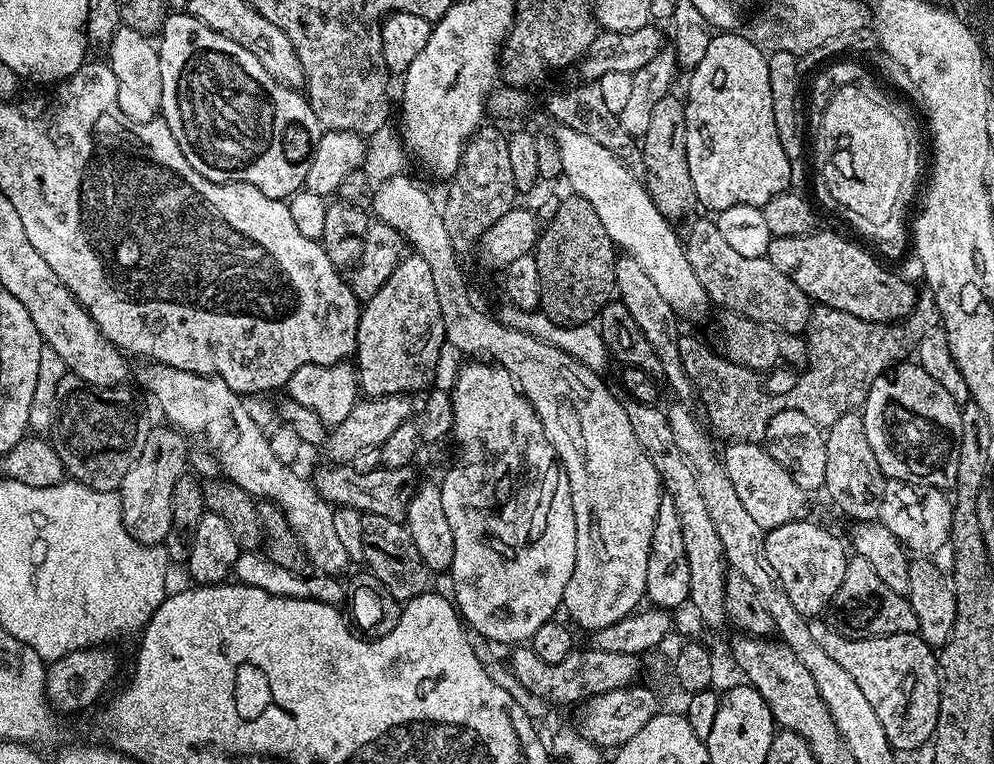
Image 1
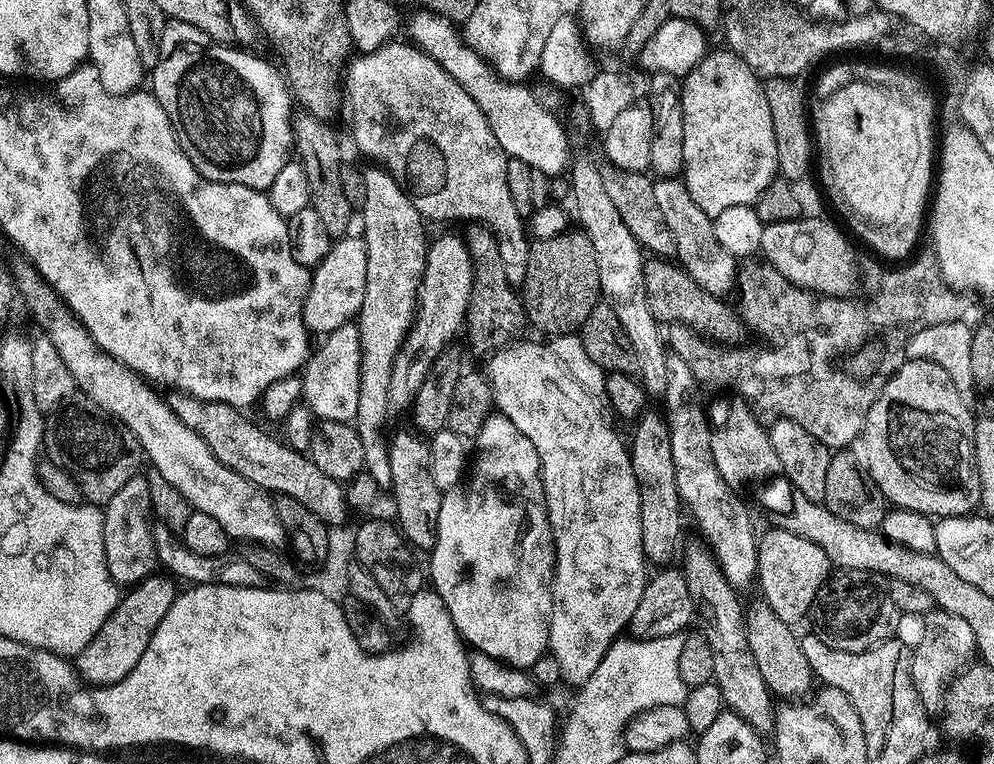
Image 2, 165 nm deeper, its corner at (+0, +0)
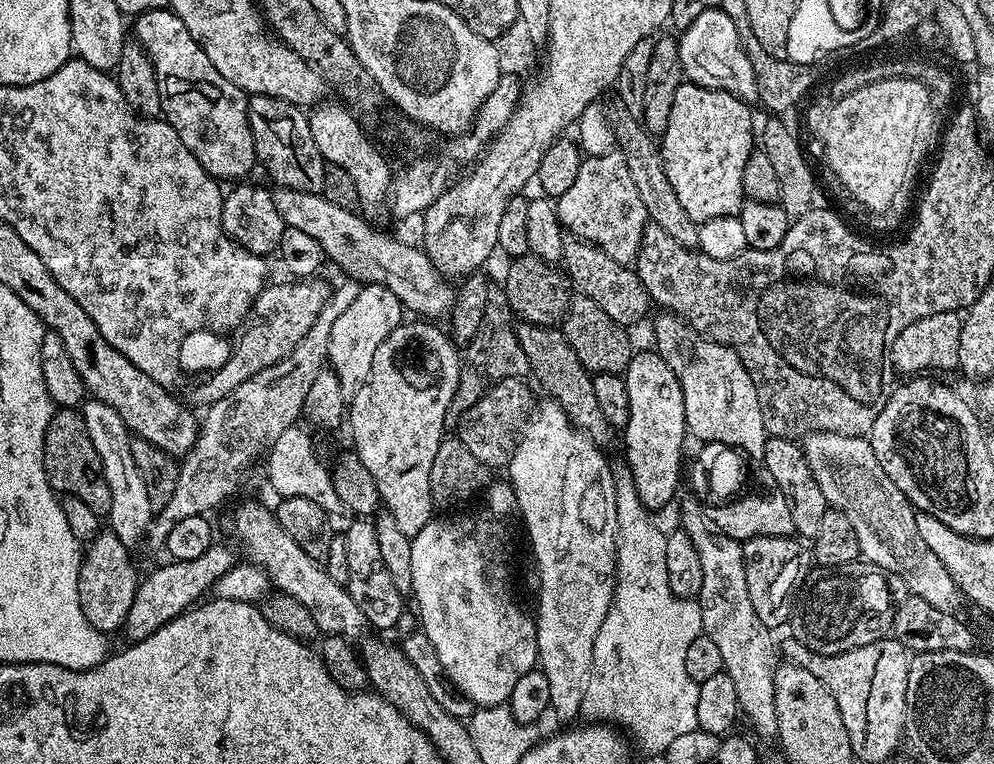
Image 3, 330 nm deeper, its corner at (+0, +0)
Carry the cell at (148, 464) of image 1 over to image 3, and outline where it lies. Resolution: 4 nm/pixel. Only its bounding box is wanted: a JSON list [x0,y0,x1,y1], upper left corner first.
[78,530,138,634]

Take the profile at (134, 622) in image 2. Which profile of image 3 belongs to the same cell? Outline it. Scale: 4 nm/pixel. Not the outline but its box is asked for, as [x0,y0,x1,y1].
[122,542,238,642]

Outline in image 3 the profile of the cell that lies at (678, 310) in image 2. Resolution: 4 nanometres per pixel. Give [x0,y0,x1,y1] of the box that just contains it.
[562,234,650,326]

